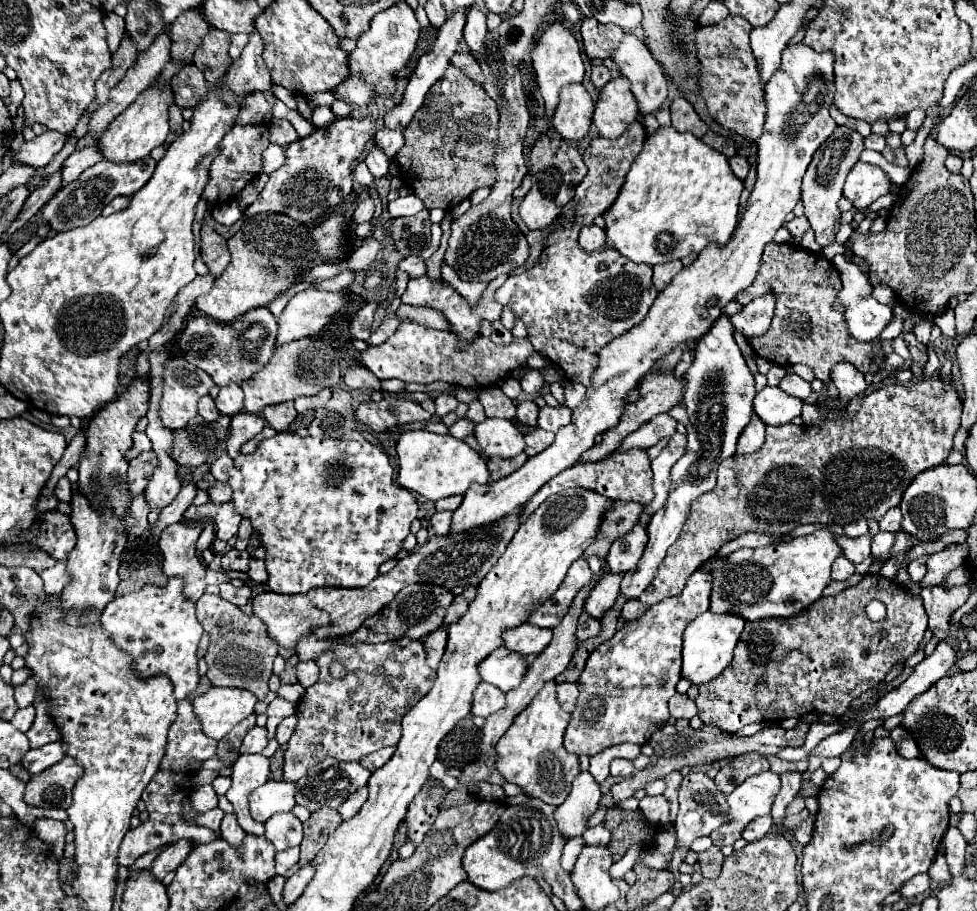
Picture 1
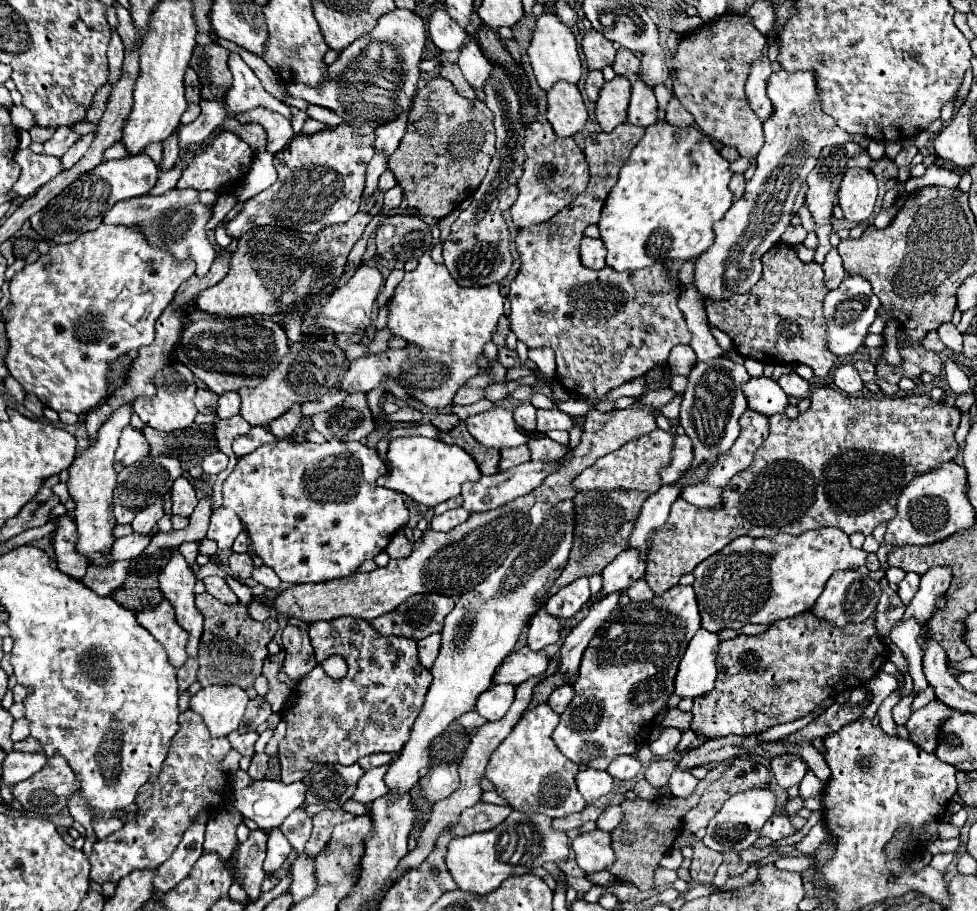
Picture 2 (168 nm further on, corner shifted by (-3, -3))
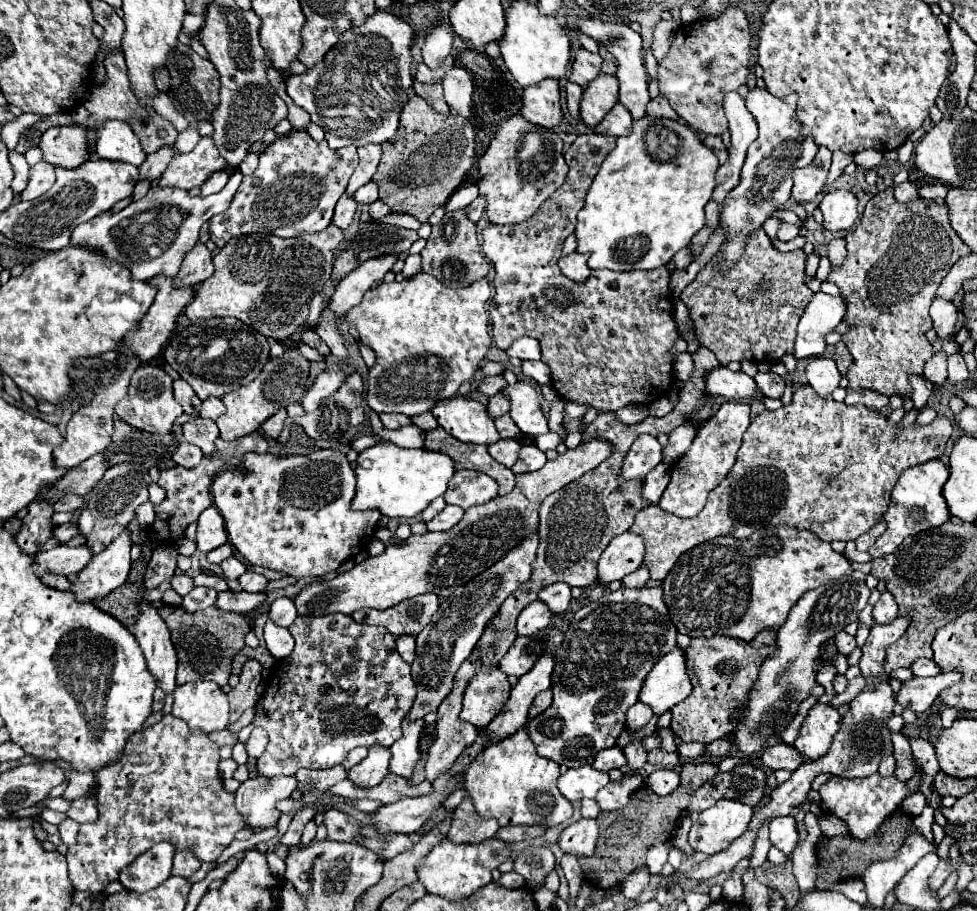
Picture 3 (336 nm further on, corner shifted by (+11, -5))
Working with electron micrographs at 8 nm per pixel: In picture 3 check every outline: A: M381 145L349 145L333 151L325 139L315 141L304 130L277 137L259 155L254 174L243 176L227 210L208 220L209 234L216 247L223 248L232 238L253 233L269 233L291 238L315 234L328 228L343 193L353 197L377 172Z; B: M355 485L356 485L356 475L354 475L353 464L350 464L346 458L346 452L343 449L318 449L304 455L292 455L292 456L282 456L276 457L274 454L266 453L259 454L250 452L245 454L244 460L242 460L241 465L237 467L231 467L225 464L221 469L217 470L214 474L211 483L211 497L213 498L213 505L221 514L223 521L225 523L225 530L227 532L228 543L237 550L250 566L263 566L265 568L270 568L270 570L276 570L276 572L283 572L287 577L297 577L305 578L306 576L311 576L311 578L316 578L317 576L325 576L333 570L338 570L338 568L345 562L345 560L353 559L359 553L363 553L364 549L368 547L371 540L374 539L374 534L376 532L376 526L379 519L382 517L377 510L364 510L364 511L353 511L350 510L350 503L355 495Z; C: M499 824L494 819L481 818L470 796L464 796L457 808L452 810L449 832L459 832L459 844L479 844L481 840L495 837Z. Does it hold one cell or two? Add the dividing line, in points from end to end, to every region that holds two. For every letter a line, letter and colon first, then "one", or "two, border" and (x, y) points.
A: two, border (358, 147), (356, 149), (358, 162), (346, 184), (345, 192)
B: one
C: one

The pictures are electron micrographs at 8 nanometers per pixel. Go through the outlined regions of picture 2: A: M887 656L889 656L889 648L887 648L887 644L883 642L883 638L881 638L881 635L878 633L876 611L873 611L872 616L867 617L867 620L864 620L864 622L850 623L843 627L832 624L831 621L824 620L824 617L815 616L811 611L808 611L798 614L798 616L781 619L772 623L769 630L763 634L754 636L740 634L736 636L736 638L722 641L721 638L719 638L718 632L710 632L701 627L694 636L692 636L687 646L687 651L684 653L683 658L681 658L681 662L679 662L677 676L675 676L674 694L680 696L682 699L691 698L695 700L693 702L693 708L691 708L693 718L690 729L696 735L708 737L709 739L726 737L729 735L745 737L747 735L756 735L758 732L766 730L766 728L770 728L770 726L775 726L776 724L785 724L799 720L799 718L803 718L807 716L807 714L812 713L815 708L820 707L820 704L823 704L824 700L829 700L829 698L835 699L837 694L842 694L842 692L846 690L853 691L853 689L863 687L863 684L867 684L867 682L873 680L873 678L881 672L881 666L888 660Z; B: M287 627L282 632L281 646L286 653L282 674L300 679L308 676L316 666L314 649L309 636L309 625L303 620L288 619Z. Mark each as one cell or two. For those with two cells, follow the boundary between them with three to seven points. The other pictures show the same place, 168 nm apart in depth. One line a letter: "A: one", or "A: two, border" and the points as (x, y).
A: two, border (722, 641), (718, 646), (717, 672), (712, 687), (694, 699)
B: one

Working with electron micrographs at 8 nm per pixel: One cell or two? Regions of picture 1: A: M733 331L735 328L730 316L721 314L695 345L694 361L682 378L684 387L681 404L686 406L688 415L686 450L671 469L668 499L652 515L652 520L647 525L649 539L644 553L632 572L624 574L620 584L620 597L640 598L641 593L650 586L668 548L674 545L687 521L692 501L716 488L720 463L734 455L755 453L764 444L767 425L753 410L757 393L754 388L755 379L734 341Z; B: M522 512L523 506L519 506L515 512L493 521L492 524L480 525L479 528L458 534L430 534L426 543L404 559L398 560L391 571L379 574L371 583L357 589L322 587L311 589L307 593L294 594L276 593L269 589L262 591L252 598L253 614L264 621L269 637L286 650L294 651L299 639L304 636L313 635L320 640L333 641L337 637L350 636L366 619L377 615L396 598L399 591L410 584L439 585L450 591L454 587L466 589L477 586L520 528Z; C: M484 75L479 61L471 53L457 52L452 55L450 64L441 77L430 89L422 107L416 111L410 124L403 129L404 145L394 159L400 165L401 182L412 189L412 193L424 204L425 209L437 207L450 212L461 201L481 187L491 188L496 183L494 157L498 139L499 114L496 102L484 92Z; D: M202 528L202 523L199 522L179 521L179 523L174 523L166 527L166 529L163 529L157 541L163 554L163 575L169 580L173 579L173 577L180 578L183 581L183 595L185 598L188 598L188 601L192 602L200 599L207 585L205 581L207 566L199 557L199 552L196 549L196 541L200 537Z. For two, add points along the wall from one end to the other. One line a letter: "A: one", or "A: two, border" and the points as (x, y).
A: two, border (753, 413), (739, 434), (735, 454)
B: one
C: two, border (450, 64), (457, 66), (473, 82), (481, 86)
D: one

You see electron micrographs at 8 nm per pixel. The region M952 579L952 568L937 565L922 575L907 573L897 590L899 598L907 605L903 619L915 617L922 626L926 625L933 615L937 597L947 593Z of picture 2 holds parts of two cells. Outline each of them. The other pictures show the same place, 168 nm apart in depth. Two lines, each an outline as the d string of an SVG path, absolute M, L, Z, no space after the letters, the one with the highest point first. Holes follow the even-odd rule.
M934 565L929 568L921 575L920 586L907 605L903 619L915 617L922 626L926 625L933 615L937 597L947 593L952 579L953 571L950 567Z
M916 572L907 573L902 582L898 584L897 594L901 598L905 605L911 602L911 599L917 593L917 589L920 586L921 575L917 575Z

